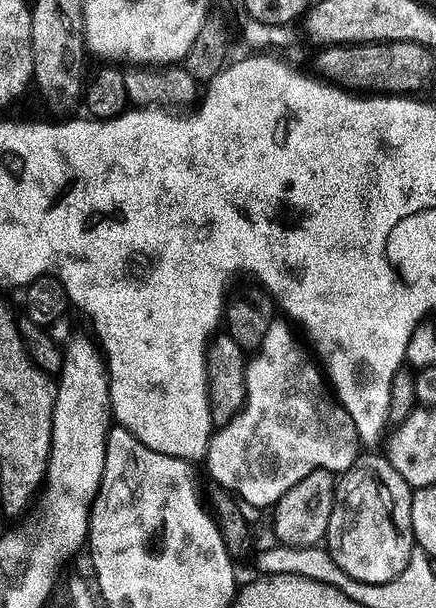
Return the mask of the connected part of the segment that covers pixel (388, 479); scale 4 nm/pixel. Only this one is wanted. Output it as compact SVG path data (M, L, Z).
M360 455L358 462L338 477L335 485L335 505L333 518L329 518L329 530L325 547L330 552L333 562L349 578L362 584L388 584L393 582L409 566L411 556L417 551L415 531L413 530L413 502L415 492L397 474L386 455L367 456Z

